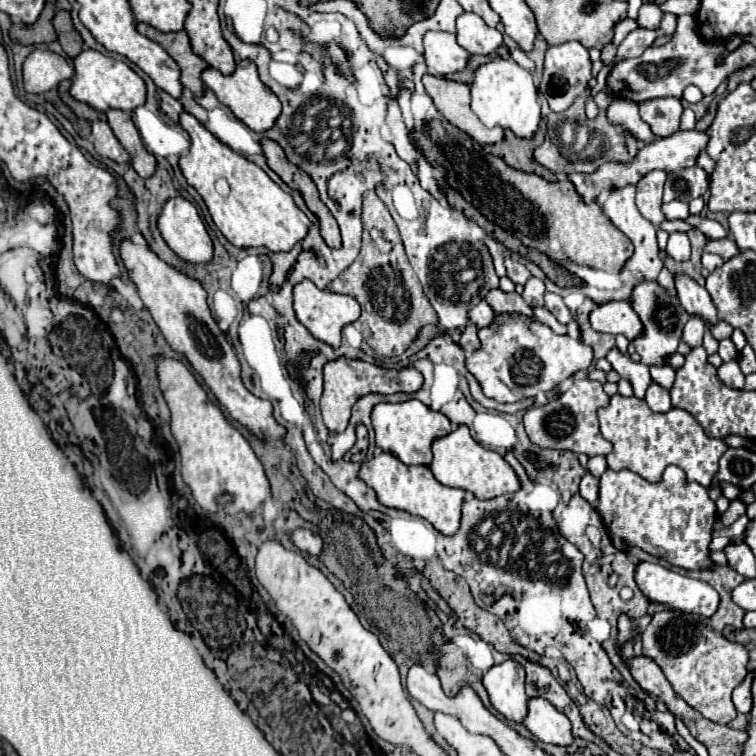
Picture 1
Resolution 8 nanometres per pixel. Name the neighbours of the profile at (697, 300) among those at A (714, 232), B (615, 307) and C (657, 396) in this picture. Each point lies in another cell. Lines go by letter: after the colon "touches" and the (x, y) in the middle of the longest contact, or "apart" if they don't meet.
A: apart
B: apart
C: apart

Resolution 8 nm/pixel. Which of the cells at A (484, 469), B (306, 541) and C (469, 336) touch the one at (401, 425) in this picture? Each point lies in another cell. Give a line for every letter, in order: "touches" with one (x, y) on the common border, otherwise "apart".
A: touches (436, 439)
B: apart
C: apart

